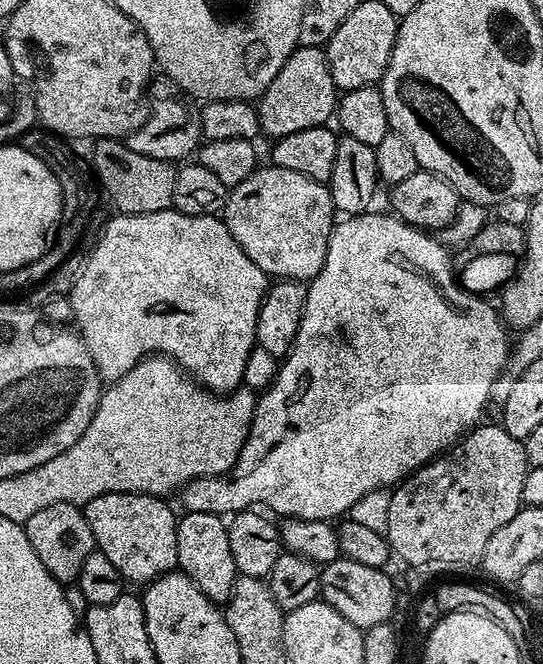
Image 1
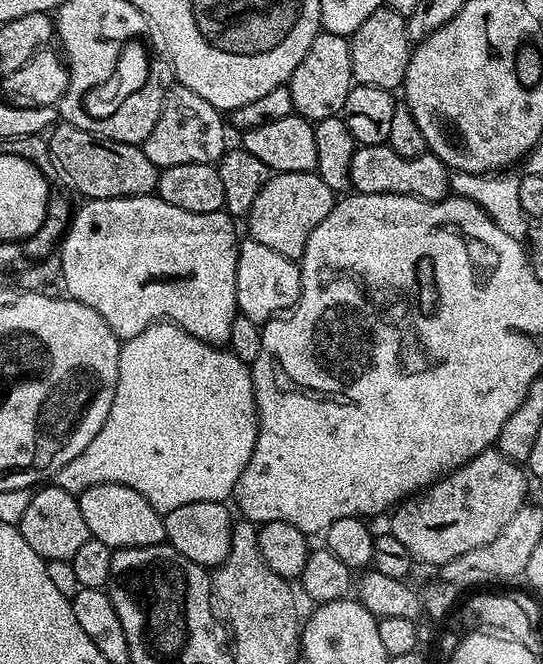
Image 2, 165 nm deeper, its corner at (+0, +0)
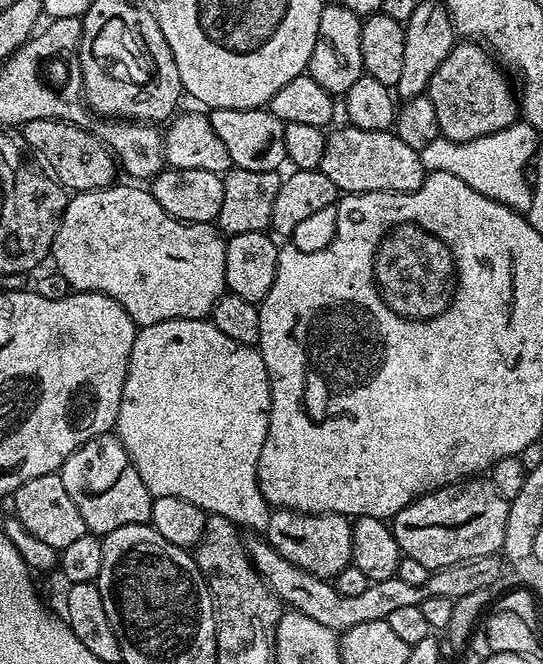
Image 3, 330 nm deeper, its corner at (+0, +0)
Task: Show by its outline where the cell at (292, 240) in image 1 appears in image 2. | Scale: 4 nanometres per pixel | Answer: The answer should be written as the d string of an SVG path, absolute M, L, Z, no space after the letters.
M278 172L269 175L266 186L262 186L262 194L254 198L254 206L250 206L248 211L247 235L262 242L262 246L270 246L270 250L278 250L278 254L299 261L314 226L330 214L333 203L332 188L322 182L317 172Z

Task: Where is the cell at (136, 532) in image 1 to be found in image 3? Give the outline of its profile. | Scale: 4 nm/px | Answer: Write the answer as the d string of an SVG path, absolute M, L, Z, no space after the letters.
M115 434L96 436L90 442L82 445L59 470L62 478L62 486L66 486L66 494L74 498L74 506L78 506L78 514L86 522L89 533L103 537L110 534L110 530L118 530L118 526L130 526L131 524L147 524L152 519L153 497L146 490L146 482L138 478L138 470L133 466L128 452L122 446L120 437Z

